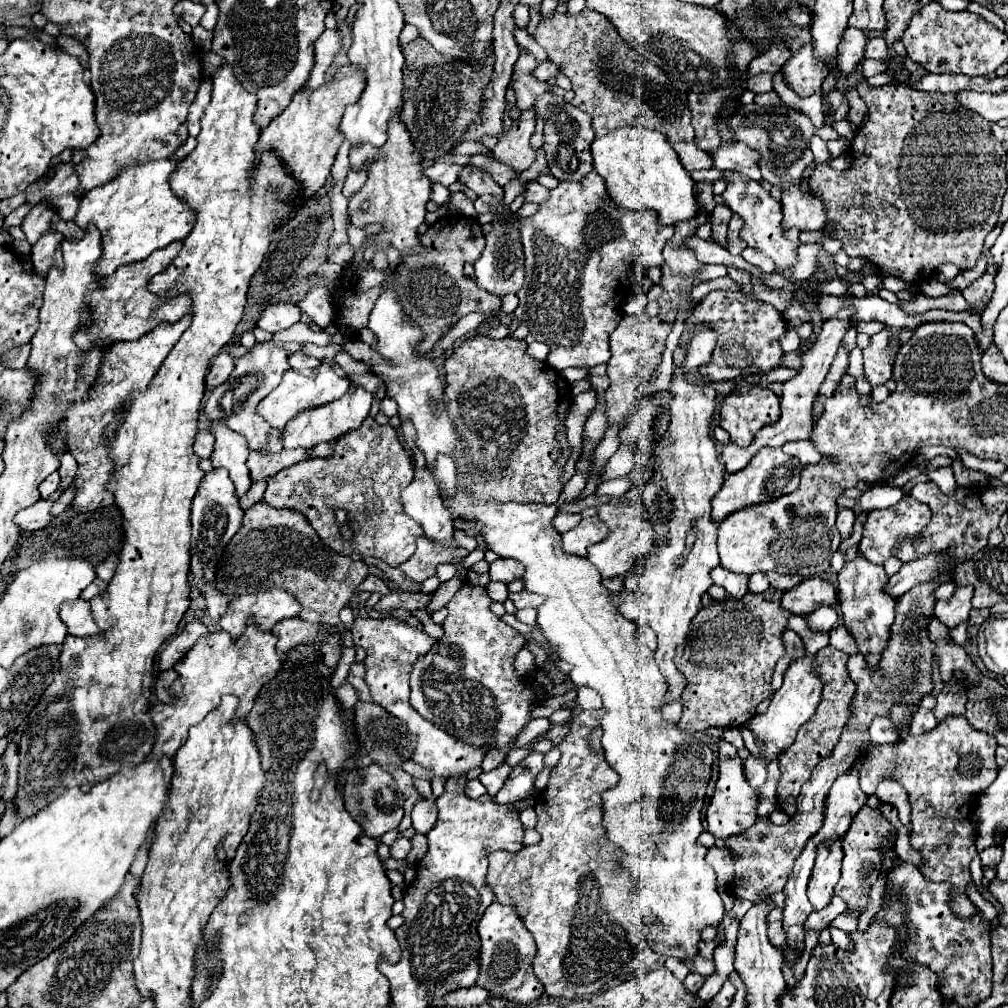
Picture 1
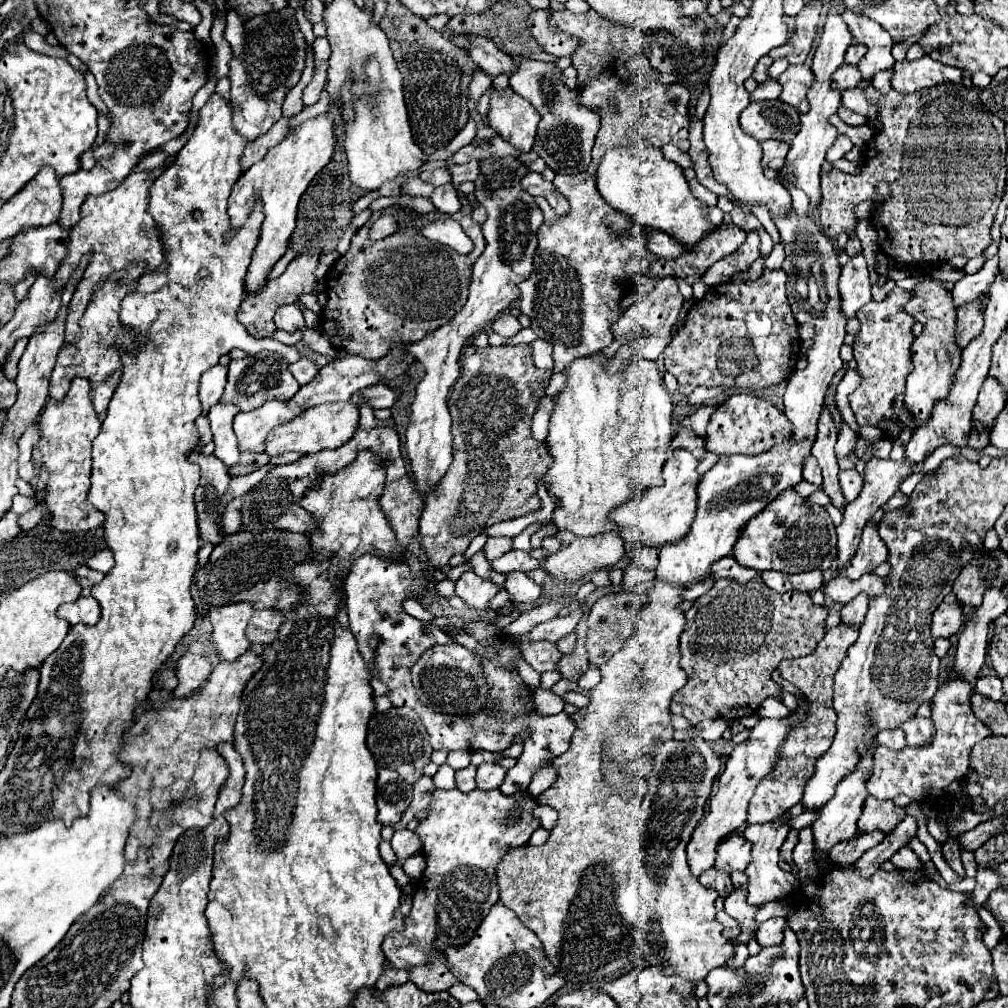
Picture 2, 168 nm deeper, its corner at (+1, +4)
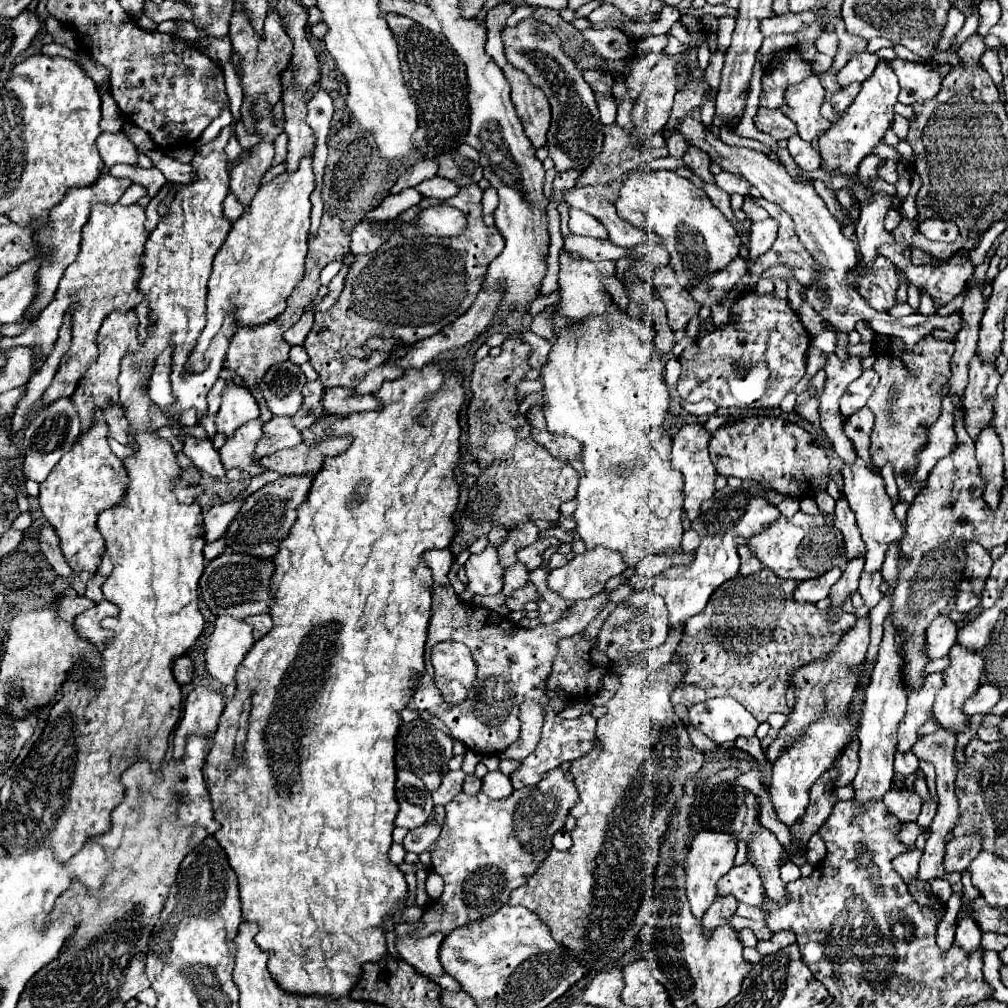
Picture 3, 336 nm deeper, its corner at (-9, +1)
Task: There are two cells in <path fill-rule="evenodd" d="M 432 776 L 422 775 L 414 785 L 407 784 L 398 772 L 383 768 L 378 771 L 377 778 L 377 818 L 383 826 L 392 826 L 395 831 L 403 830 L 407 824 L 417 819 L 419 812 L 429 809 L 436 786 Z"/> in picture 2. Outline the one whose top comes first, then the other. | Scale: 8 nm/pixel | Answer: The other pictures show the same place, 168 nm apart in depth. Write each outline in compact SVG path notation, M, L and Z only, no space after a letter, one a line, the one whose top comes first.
M383 768L377 778L377 818L383 826L396 825L412 803L413 785L407 784L398 772Z
M422 775L415 784L413 785L413 799L407 811L404 811L401 820L394 825L395 831L403 830L406 828L407 824L413 820L417 819L419 812L427 811L429 809L434 791L436 786L432 781L432 776Z

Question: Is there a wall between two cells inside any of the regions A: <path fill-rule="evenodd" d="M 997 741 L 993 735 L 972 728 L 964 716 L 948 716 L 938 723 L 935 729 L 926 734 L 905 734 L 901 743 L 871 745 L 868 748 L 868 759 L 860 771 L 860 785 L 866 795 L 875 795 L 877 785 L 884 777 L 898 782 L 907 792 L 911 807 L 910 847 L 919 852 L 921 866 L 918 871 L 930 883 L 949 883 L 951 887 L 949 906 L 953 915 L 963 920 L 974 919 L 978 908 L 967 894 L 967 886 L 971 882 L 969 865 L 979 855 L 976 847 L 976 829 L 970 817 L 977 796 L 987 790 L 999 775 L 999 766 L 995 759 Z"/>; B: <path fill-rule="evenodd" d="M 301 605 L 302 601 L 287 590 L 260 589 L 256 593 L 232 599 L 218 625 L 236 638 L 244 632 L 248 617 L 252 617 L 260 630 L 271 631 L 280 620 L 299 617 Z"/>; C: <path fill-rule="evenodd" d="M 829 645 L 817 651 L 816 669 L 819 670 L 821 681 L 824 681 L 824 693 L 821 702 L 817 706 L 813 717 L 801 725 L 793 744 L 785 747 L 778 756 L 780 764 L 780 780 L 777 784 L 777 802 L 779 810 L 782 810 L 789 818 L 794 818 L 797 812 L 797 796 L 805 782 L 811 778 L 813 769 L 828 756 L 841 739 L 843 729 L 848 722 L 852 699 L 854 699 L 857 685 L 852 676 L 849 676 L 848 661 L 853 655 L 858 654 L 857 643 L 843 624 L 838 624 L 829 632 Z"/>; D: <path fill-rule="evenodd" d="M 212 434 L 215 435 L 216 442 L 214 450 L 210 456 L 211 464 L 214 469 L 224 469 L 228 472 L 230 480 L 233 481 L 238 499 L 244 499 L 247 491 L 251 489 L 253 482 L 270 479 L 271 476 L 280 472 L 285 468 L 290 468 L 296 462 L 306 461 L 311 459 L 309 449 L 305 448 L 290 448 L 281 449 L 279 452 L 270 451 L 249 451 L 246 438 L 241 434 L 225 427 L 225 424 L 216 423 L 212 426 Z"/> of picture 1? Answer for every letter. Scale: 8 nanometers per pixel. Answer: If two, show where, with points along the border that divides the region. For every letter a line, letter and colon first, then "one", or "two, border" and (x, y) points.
A: one
B: one
C: two, border (828, 645), (840, 649), (849, 657)
D: two, border (250, 451), (245, 462), (250, 478), (253, 481)

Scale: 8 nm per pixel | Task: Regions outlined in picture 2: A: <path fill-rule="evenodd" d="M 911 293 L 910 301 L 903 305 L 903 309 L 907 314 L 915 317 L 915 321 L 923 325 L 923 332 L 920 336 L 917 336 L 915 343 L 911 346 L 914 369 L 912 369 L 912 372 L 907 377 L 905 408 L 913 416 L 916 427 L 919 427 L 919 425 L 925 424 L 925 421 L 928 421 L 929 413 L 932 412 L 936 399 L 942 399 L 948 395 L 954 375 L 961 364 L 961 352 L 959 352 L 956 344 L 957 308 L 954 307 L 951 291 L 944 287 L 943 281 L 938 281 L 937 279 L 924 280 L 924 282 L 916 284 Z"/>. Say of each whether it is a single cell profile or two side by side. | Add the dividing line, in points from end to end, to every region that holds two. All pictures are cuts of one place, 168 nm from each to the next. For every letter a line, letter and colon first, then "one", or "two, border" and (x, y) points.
A: one

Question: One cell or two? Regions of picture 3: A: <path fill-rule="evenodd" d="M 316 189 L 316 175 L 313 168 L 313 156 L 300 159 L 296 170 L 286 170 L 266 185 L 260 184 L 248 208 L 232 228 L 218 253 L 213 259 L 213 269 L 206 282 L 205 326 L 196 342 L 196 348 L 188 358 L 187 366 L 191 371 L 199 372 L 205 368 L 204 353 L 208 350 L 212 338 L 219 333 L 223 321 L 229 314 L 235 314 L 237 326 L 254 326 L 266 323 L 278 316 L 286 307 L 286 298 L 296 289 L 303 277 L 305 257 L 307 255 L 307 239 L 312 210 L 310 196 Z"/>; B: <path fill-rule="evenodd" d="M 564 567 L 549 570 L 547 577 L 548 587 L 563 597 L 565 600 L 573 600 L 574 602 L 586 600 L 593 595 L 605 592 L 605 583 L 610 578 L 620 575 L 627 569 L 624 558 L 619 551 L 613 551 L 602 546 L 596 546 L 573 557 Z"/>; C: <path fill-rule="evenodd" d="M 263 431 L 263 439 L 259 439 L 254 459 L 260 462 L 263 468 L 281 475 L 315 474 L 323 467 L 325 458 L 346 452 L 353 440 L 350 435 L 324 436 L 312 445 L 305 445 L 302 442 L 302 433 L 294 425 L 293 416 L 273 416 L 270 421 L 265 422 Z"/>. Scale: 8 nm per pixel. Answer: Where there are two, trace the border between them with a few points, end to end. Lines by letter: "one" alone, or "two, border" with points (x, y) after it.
A: one
B: one
C: two, border (302, 444), (298, 443), (280, 448), (257, 460)

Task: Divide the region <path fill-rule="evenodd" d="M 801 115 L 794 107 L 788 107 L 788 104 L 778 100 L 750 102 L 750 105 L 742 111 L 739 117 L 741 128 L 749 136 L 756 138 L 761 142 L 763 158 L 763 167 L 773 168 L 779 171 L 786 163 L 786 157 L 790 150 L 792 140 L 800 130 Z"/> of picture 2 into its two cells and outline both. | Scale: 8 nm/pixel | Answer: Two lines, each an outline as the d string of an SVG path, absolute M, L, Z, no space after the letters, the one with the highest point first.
M778 100L750 102L739 117L741 128L758 142L781 140L792 143L800 130L801 115Z
M769 139L761 142L761 145L763 151L761 163L763 164L763 167L768 166L768 168L773 168L777 171L783 168L786 163L786 157L790 150L791 143Z

